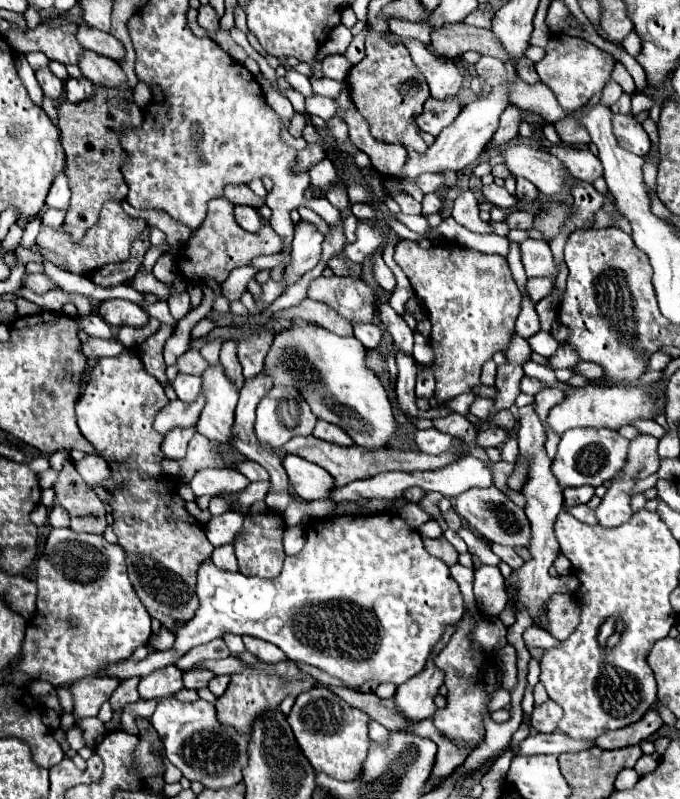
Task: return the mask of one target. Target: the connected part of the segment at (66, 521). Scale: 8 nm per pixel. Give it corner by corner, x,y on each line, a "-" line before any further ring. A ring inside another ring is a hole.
56,504
56,506
50,510
48,522
50,522
50,526
54,526
54,528
66,528
66,526
70,526
70,516
68,516
68,512
66,512
62,506

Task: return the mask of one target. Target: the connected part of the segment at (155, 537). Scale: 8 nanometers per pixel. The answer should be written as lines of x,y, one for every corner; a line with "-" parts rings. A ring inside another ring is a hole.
124,352
114,358
100,358
98,364
90,372
90,380
84,388
84,396
76,404
76,416
80,432
100,450
100,456
112,466
112,486
106,486
110,494
114,494
112,510
114,510
114,532
118,536
118,544
126,550
126,562
128,562
128,574
130,582
140,598
140,602
146,606
148,614
152,618
158,618
162,626
174,632
176,622
188,622
192,620
192,614
198,608
196,598
196,566
198,562
210,558
214,546
204,536
202,524
186,512
182,498
178,496
178,480
170,478
162,468
160,460
164,458
160,450
162,438
152,430
152,418
156,412
168,404
168,398
164,394
162,384
150,376
142,360
136,352
-
128,480
126,490
116,490
116,484

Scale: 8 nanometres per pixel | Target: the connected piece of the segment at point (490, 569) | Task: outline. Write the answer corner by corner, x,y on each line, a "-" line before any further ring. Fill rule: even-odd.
480,566
474,570
474,596
482,614
498,616
504,610
508,592
498,566

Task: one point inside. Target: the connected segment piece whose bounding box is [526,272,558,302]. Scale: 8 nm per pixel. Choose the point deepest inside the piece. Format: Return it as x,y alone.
537,287

